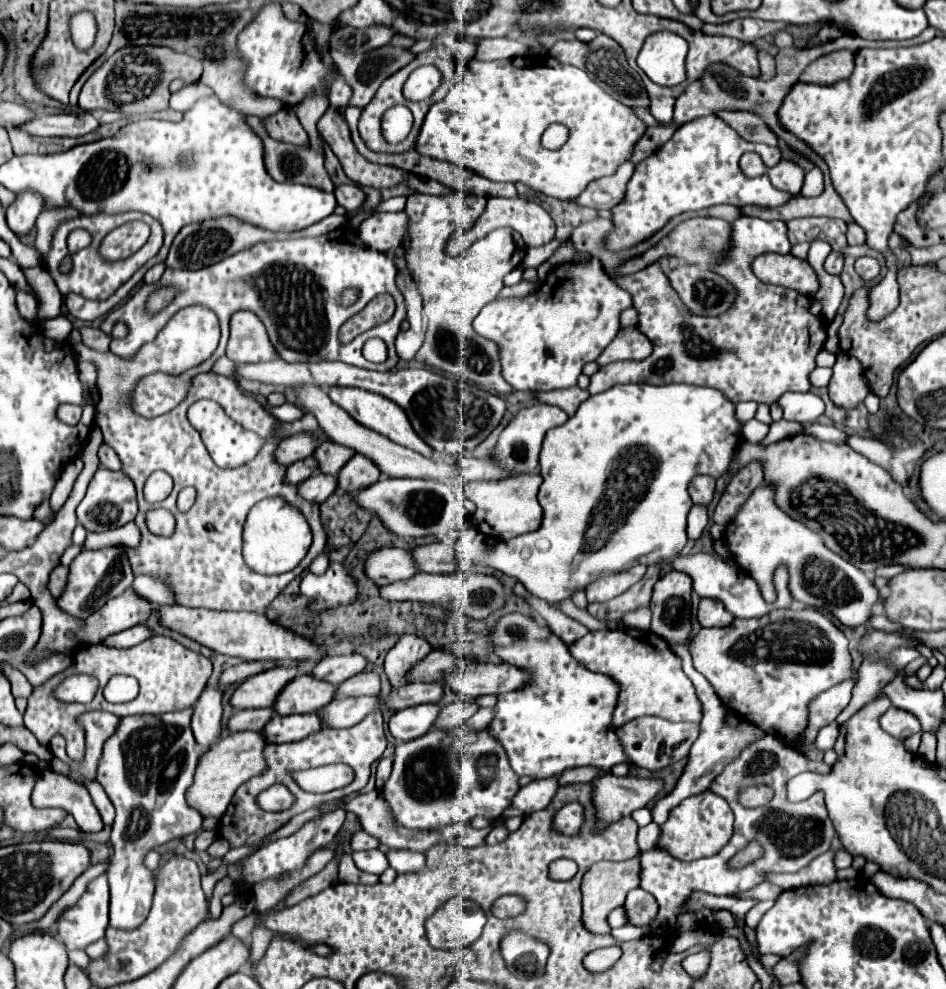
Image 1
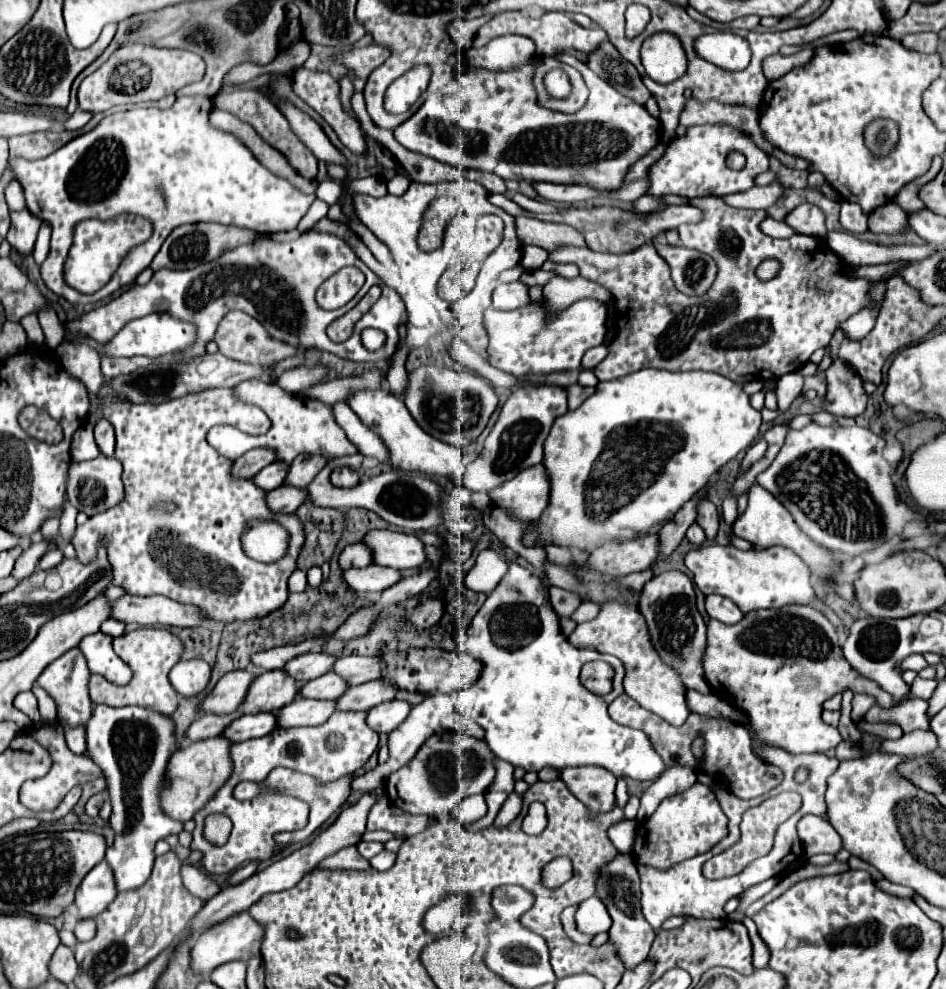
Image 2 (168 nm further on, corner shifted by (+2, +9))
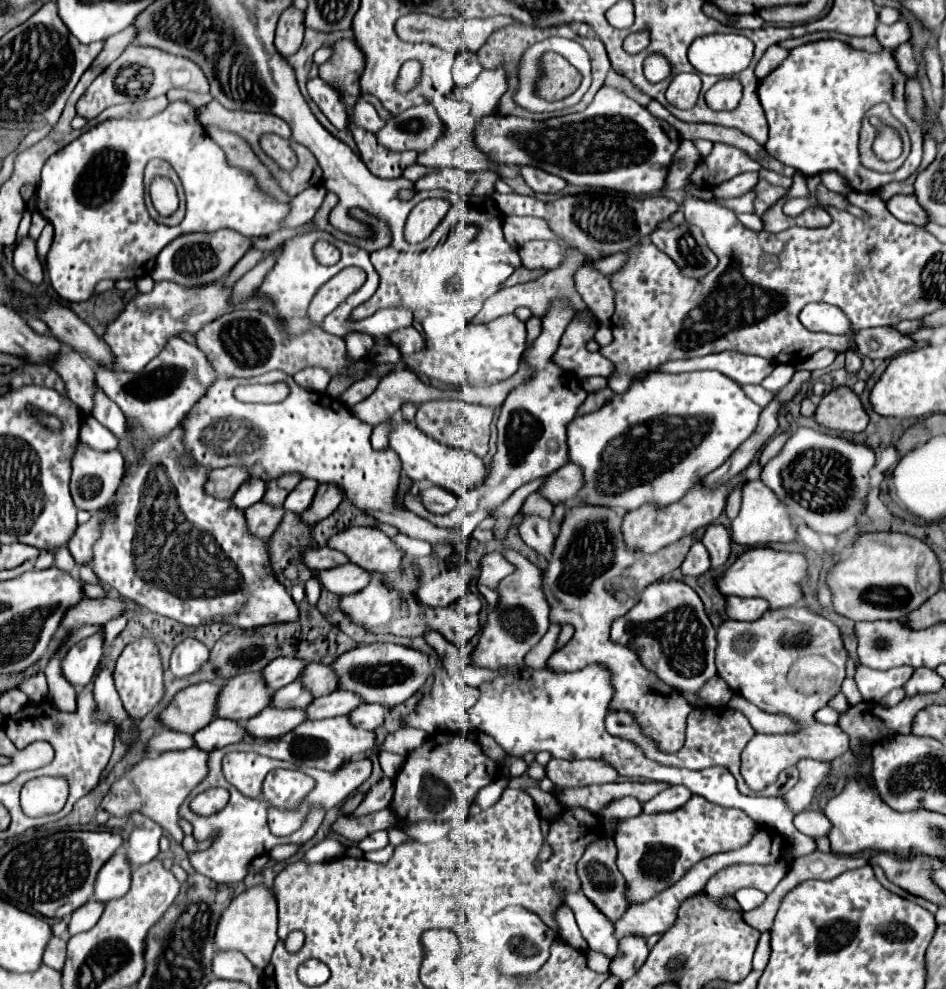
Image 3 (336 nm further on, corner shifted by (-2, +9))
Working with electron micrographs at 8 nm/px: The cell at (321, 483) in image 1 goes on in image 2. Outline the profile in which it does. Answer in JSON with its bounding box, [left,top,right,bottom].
[268,485,306,513]

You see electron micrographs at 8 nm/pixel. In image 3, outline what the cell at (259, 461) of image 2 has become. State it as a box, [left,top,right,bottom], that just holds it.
[206,467,250,499]

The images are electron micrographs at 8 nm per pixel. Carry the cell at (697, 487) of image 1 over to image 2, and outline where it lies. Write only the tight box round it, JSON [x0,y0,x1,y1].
[696,499,720,541]

